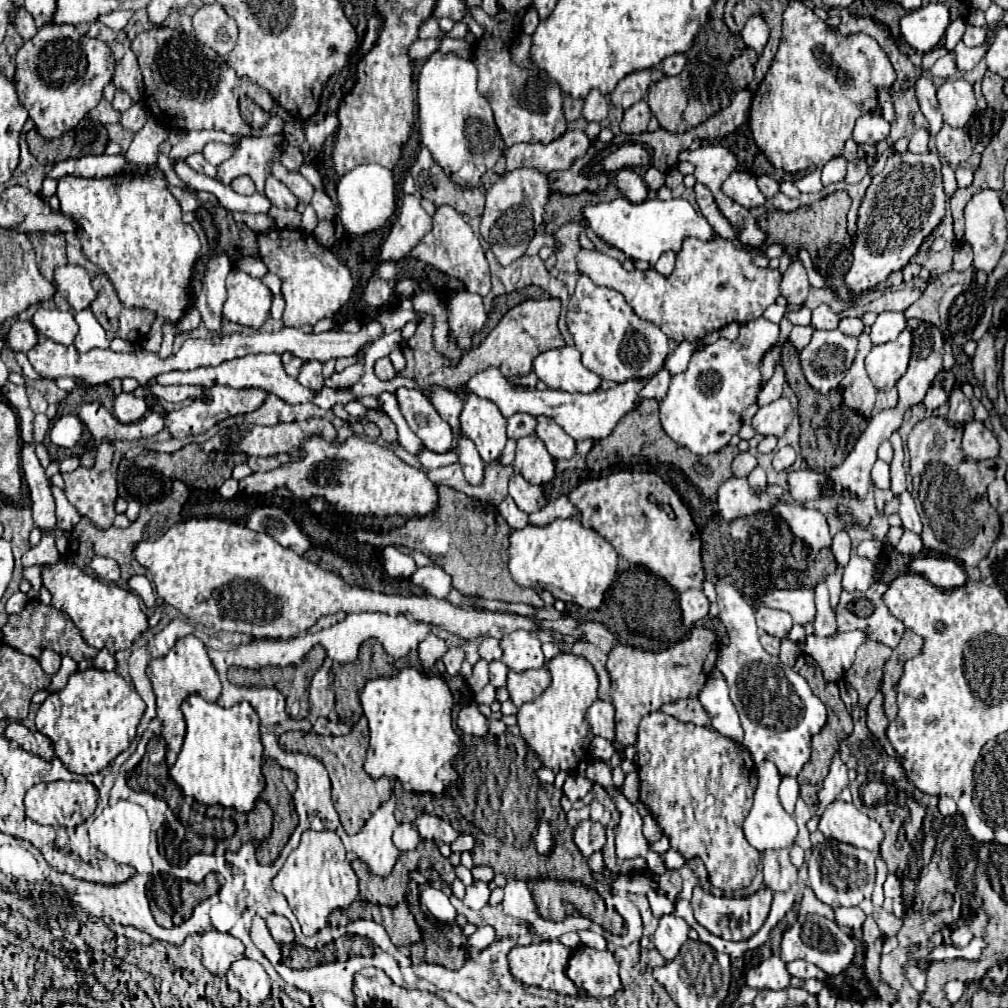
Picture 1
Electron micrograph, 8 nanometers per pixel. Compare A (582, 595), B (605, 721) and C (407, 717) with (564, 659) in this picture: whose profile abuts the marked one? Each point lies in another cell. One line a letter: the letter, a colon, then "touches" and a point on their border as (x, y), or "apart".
A: apart
B: touches (585, 717)
C: apart

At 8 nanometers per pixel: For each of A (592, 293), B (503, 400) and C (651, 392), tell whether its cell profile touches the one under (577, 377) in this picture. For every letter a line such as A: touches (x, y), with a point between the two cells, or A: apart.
A: touches (585, 366)
B: touches (572, 392)
C: apart

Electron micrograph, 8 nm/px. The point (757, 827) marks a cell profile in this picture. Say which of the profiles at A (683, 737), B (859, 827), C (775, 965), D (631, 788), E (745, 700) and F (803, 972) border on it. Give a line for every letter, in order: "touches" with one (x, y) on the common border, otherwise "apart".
A: touches (743, 823)
B: apart
C: apart
D: apart
E: touches (773, 764)
F: apart

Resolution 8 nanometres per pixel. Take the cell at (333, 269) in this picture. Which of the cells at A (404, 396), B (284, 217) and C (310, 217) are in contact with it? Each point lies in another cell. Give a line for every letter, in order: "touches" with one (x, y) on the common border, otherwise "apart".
A: apart
B: touches (287, 229)
C: touches (305, 232)

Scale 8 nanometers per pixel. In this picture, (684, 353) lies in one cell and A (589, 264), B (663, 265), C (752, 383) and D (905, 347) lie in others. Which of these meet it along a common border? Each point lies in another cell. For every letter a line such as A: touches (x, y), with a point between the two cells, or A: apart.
A: touches (688, 341)
B: apart
C: touches (687, 366)
D: apart

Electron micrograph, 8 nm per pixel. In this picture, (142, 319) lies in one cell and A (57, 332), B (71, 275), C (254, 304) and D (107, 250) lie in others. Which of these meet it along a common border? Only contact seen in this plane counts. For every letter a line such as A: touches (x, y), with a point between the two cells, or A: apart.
A: apart
B: touches (95, 292)
C: apart
D: touches (130, 307)

